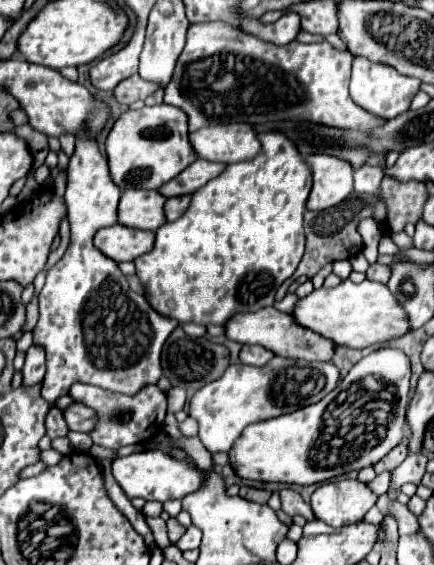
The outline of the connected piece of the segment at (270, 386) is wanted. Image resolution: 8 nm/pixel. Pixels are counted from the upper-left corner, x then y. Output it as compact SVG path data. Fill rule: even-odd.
M274 356L260 368L232 364L224 372L224 376L206 384L206 388L200 388L190 398L188 416L198 422L198 438L208 452L228 452L230 444L234 444L242 428L246 428L248 424L310 406L332 392L338 380L338 368L332 362L306 362Z

